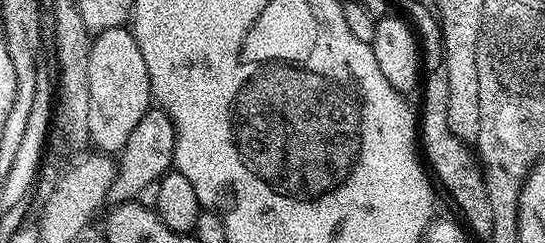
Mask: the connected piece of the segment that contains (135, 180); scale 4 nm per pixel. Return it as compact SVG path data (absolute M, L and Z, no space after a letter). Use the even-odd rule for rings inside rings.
M151 108L144 116L140 116L140 124L132 128L132 136L123 144L116 158L116 169L112 188L110 189L109 201L117 204L119 202L133 202L146 189L153 187L158 179L174 165L174 149L176 148L176 132L174 125L168 115L161 108Z

